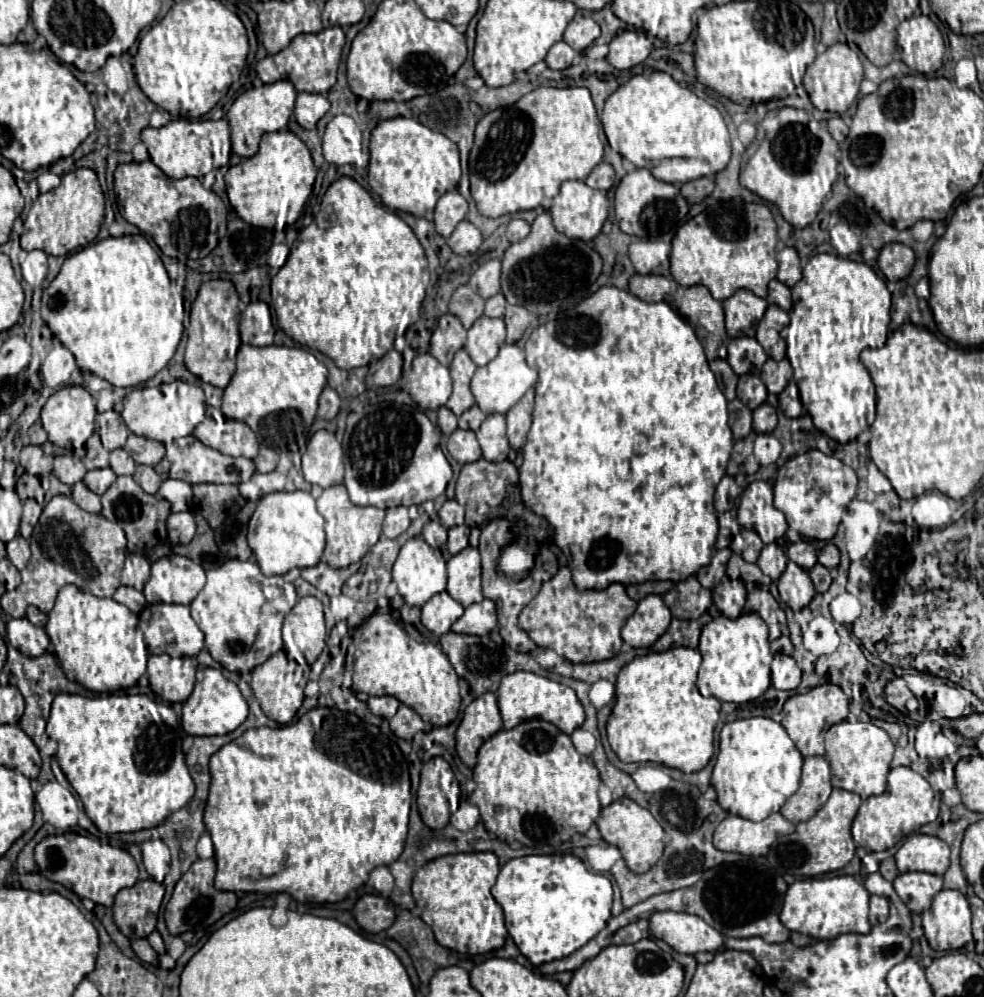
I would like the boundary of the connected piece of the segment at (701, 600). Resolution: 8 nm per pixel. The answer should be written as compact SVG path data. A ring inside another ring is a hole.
M689 577L665 595L665 603L677 619L699 619L711 605L711 591L701 587L697 577Z

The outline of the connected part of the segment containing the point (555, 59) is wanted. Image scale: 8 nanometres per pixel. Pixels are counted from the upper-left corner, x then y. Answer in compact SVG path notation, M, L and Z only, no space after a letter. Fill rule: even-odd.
M559 41L549 49L545 63L549 69L559 71L559 69L567 69L575 61L575 57L577 57L577 51L573 47L569 47L565 41Z

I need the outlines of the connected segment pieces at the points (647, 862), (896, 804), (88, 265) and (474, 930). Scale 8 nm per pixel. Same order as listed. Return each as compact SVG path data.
M621 797L621 799L613 801L611 805L603 807L601 815L597 819L597 827L599 827L603 841L619 847L627 867L633 873L645 873L663 853L663 847L665 847L663 845L663 827L657 823L657 819L647 809L643 809L629 797Z
M895 767L889 771L887 789L881 795L869 797L861 803L853 821L853 839L865 851L883 851L901 841L901 837L935 821L939 815L939 797L931 785L911 767Z
M125 235L125 237L107 237L103 241L97 241L93 245L87 245L83 247L81 251L75 251L71 253L63 265L61 265L61 271L59 275L51 281L51 285L43 291L43 299L41 299L41 317L43 321L47 323L47 327L53 331L53 335L75 355L77 359L77 365L81 371L89 371L105 381L109 381L113 387L137 387L145 381L149 381L151 377L155 377L169 361L171 357L175 355L175 349L181 341L181 335L183 335L183 295L181 291L175 291L171 287L171 281L169 281L169 275L163 267L163 261L161 257L155 253L155 249L149 245L149 241L143 237L143 235Z
M457 853L445 855L423 865L413 879L413 899L421 909L421 919L433 929L439 945L479 955L501 949L507 939L503 909L491 897L499 863L493 853Z

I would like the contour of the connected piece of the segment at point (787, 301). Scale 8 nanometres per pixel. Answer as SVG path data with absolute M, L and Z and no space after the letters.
M773 279L768 284L768 295L766 300L768 304L779 305L783 310L789 311L793 304L791 289L785 287L783 283L779 283L777 279Z

